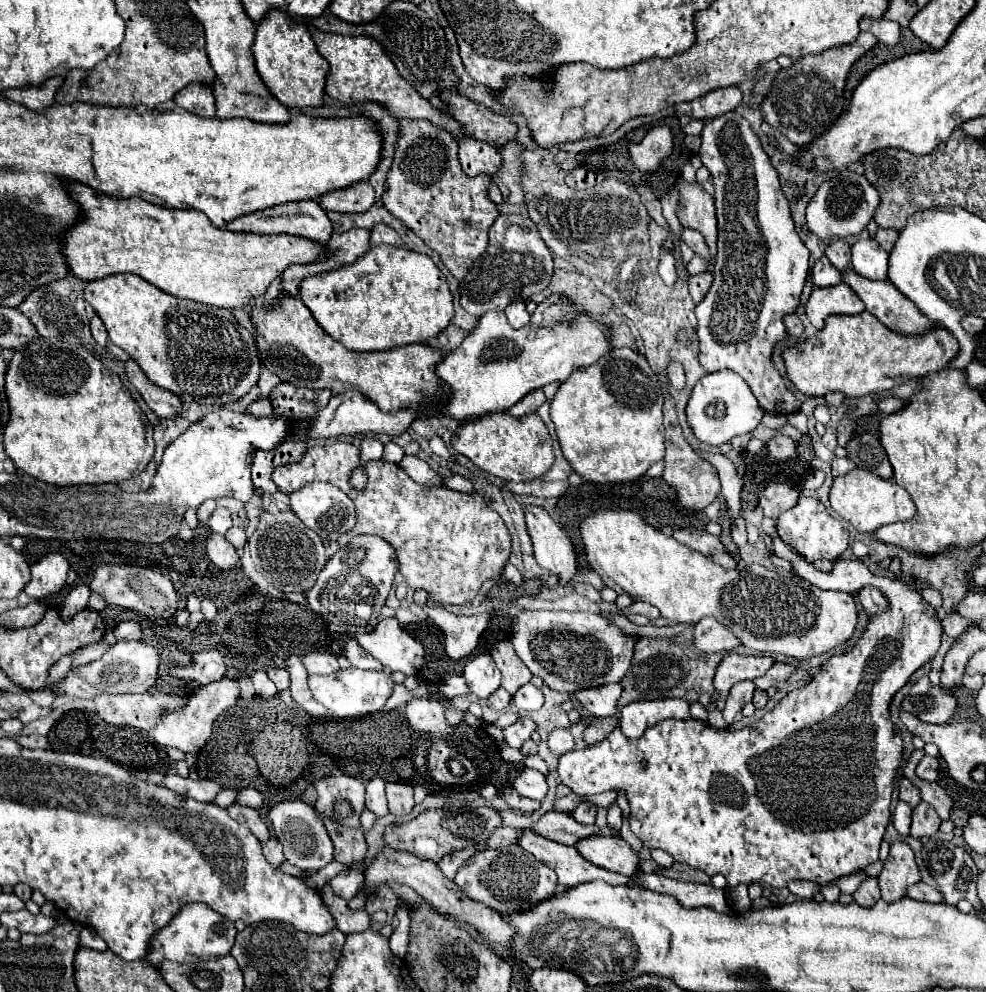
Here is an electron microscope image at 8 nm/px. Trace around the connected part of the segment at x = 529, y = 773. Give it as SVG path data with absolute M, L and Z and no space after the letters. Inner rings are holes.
M524 769L514 781L514 789L524 797L542 801L546 797L548 785L546 785L546 777L542 773L538 773L534 769Z

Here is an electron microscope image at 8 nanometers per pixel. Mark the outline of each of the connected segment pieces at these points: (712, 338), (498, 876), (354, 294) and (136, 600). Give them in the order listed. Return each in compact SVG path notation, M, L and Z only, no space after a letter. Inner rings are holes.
M730 111L706 123L700 137L700 159L704 167L710 169L716 187L714 199L718 219L718 253L716 263L712 265L714 283L706 297L694 309L698 319L700 343L698 361L708 373L718 369L734 369L736 373L740 373L766 413L796 413L800 411L802 401L784 385L784 379L774 367L772 351L774 345L788 335L784 327L784 317L788 313L794 313L800 305L800 293L810 269L810 253L794 229L788 201L780 189L778 173L758 145L758 137L754 137L750 123L744 121L744 117L740 117L738 113Z
M508 845L474 853L474 857L470 857L468 863L458 869L454 883L472 901L484 903L486 907L498 911L502 917L508 917L514 913L526 913L540 901L550 899L556 889L556 873L542 865L534 855L524 851L520 845Z
M392 245L372 247L352 265L308 277L300 285L300 299L312 311L318 325L352 351L386 351L408 343L426 343L430 337L440 335L454 317L452 293L444 273L434 265L432 257Z
M104 563L94 571L94 577L92 577L88 587L90 587L92 593L102 595L102 599L108 605L122 607L122 609L136 609L138 613L142 613L148 619L158 619L158 617L168 619L168 617L176 615L182 609L178 591L174 589L172 581L168 577L164 577L162 573L156 573L156 571L148 569L148 567Z

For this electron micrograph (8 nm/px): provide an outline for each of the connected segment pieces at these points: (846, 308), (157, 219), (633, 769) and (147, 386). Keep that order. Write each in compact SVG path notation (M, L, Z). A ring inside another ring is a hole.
M844 283L826 289L816 287L806 303L806 315L816 329L824 327L824 319L828 315L858 315L862 311L862 299Z
M70 183L70 195L78 201L82 209L82 219L68 229L64 237L64 255L70 265L72 275L94 281L108 275L118 273L134 273L156 285L158 289L182 297L200 301L206 305L236 309L248 303L254 297L262 297L272 279L276 279L288 265L294 263L314 263L322 257L324 247L312 243L310 239L294 237L294 235L252 235L252 233L232 233L226 229L218 229L210 223L210 219L194 209L178 211L152 205L140 197L132 199L114 199L104 193L92 191L82 183Z
M780 537L774 539L772 547L778 557L788 559L792 563L794 573L798 573L802 579L810 581L812 585L816 585L820 589L834 589L834 591L853 594L864 585L878 587L884 593L884 597L888 599L888 609L880 615L870 617L862 637L848 651L834 653L828 661L822 663L818 675L814 675L806 685L790 691L784 699L778 701L778 705L772 711L768 711L756 723L752 723L744 729L738 729L738 731L728 731L728 729L718 731L718 729L712 729L708 723L696 721L696 719L664 719L664 721L648 727L640 739L628 739L620 733L620 729L614 729L602 743L588 747L588 749L582 749L582 751L570 751L570 753L562 755L560 763L558 763L558 775L560 775L562 783L568 785L578 795L594 795L594 793L604 793L604 791L626 793L628 803L630 803L630 817L628 817L630 829L648 849L660 847L666 853L670 853L674 857L674 861L686 863L694 869L702 869L710 877L720 873L726 877L730 887L734 887L738 883L752 885L752 883L764 881L764 883L780 889L780 887L786 887L788 881L794 881L794 879L804 879L804 881L812 881L818 885L828 885L842 875L862 871L866 865L878 861L878 849L880 849L886 825L890 821L890 801L892 801L894 777L902 765L902 751L904 751L904 741L898 735L898 731L894 729L894 723L890 721L890 703L892 703L892 697L896 695L896 691L900 691L908 683L910 675L916 669L920 669L922 665L926 665L936 655L936 651L940 647L942 627L940 627L940 619L936 617L934 609L918 593L918 587L926 587L924 581L914 581L912 585L904 585L898 581L898 577L872 575L862 561L836 561L834 569L830 573L824 573L824 571L818 571L812 563L808 563L802 555L794 553L794 549L790 545L786 545ZM642 761L648 763L646 769L640 765Z
M128 359L124 363L124 373L128 377L128 381L138 389L138 393L142 395L142 399L146 401L146 405L158 415L158 417L172 417L178 413L180 409L180 399L174 397L174 393L154 385L146 373L140 369L140 365L132 359Z

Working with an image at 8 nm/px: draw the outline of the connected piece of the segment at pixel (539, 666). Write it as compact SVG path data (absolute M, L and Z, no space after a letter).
M522 611L512 619L512 643L518 657L526 663L532 675L544 679L552 691L576 693L590 687L602 687L608 683L622 681L630 669L634 655L634 645L640 637L636 633L626 633L602 615L582 613L582 611Z

